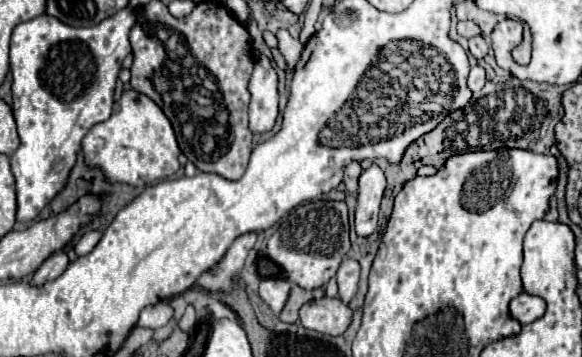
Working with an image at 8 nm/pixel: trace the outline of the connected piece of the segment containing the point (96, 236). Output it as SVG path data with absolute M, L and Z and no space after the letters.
M88 231L88 233L84 233L82 239L80 239L78 245L76 245L76 253L78 253L78 255L90 253L90 251L96 247L96 243L100 241L100 237L102 237L102 231Z

